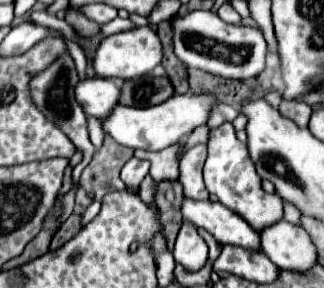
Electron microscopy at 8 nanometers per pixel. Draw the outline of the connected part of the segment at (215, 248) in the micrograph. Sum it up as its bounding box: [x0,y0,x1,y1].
[198,228,222,264]

